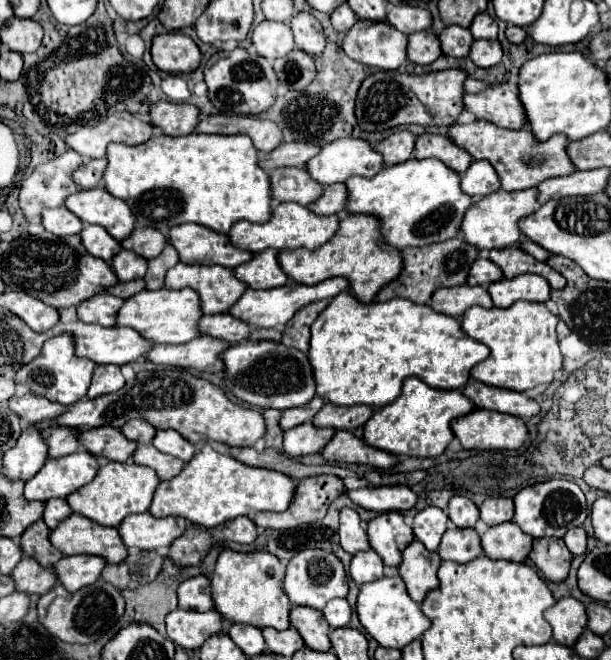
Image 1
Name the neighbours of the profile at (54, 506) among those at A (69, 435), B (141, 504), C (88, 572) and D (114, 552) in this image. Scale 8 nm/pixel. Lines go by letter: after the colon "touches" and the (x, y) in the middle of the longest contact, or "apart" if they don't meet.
A: apart
B: touches (68, 505)
C: apart
D: touches (61, 522)

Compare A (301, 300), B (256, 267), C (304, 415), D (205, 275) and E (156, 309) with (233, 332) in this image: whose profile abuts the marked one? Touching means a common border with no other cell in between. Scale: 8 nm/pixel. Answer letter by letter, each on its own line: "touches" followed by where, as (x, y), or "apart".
A: touches (241, 319)
B: apart
C: apart
D: touches (215, 313)
E: touches (200, 322)

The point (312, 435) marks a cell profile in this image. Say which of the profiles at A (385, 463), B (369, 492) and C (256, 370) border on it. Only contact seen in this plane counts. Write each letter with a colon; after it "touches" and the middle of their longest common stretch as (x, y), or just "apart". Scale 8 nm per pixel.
A: touches (328, 441)
B: apart
C: apart

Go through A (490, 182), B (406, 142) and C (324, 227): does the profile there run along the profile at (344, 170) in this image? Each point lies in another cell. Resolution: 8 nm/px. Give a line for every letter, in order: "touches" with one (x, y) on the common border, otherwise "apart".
A: apart
B: touches (381, 154)
C: apart

